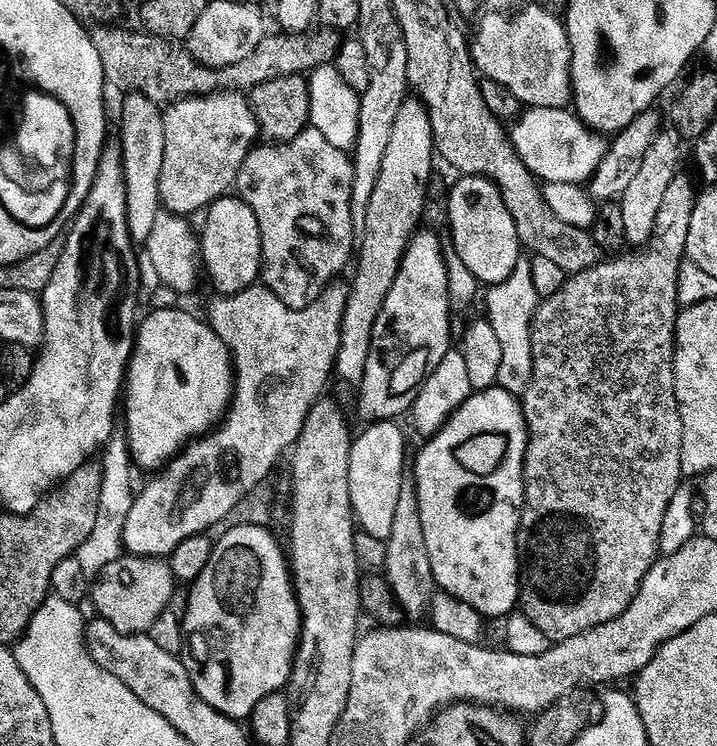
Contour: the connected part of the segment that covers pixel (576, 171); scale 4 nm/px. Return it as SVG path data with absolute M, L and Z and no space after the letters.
M528 108L514 127L510 139L516 153L536 179L544 184L566 182L587 185L596 175L610 147L609 141L600 132L589 127L568 108Z

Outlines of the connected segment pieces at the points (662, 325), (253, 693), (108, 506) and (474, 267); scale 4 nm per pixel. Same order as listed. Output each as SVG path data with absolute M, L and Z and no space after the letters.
M677 174L674 182L670 182L670 187L666 190L666 198L662 198L662 210L658 212L658 222L656 223L656 235L647 247L648 252L638 256L621 255L619 258L612 258L609 264L598 262L592 268L584 272L575 273L571 278L565 279L564 286L558 294L547 297L536 309L536 317L532 319L532 349L534 350L534 374L530 386L526 389L522 397L524 405L524 421L528 427L528 449L524 459L524 511L520 514L520 602L519 607L543 634L546 634L553 642L569 640L583 632L594 630L614 618L618 618L628 609L630 602L638 594L646 574L655 566L660 551L660 535L662 534L662 522L666 516L667 507L670 506L671 499L674 498L675 491L678 490L682 481L682 418L680 417L680 407L676 397L676 375L674 374L674 358L676 357L676 318L678 315L678 305L680 295L678 294L678 282L680 281L680 270L686 263L686 237L690 234L690 218L694 214L694 206L698 199L698 188L692 185L692 180L685 174Z
M238 526L237 529L230 530L221 541L214 544L212 557L202 570L202 574L191 585L188 596L188 609L183 609L182 619L184 622L184 635L186 637L186 655L183 657L184 669L190 674L194 690L201 700L206 701L214 710L229 716L237 722L244 722L251 717L252 711L268 695L283 693L288 687L288 682L292 678L292 664L296 661L296 649L300 646L300 636L302 621L300 619L300 604L296 601L296 589L292 582L289 561L286 559L286 552L280 549L280 544L271 536L268 528L258 526Z
M113 431L112 437L102 449L102 463L104 478L102 480L102 498L98 502L98 523L94 525L94 534L90 534L90 538L74 557L90 578L99 577L108 566L125 555L126 520L130 518L130 510L137 497L134 488L132 492L132 472L134 473L132 451L128 445L128 437L123 431Z
M470 176L457 179L457 184L453 186L452 193L448 196L448 220L452 241L454 246L458 246L458 254L466 266L470 266L470 274L482 277L485 285L501 284L507 278L509 269L500 268L497 272L484 273L484 252L493 248L496 252L512 252L518 248L517 241L511 235L504 236L501 240L496 240L491 244L487 240L488 232L508 232L515 233L516 227L510 218L510 210L500 197L500 191L489 180L482 180L479 176Z

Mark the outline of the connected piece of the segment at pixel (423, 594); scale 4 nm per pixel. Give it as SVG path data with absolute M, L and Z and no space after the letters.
M405 471L398 507L395 509L393 530L386 543L388 546L386 579L394 590L396 600L407 615L408 612L412 616L420 616L423 612L425 615L429 611L437 586L430 570L430 550L426 550L426 533L422 530L422 510L419 506L415 471Z

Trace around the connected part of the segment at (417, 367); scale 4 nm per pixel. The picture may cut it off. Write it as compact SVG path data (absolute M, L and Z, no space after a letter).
M435 235L412 237L412 244L404 255L398 278L394 278L394 286L382 306L382 314L378 314L378 322L374 326L372 353L366 362L366 374L358 385L360 391L360 412L368 422L395 421L409 411L416 403L416 393L427 380L428 375L438 370L438 362L446 358L453 347L452 316L454 309L448 301L448 275L446 262L440 253L440 242Z

